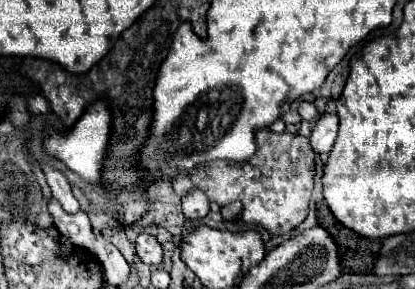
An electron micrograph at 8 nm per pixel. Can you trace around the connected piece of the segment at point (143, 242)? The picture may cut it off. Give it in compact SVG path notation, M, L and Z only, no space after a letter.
M139 234L139 236L137 236L135 250L137 250L137 256L139 256L145 264L159 264L161 258L163 258L161 244L157 242L155 236L149 236L149 234Z

